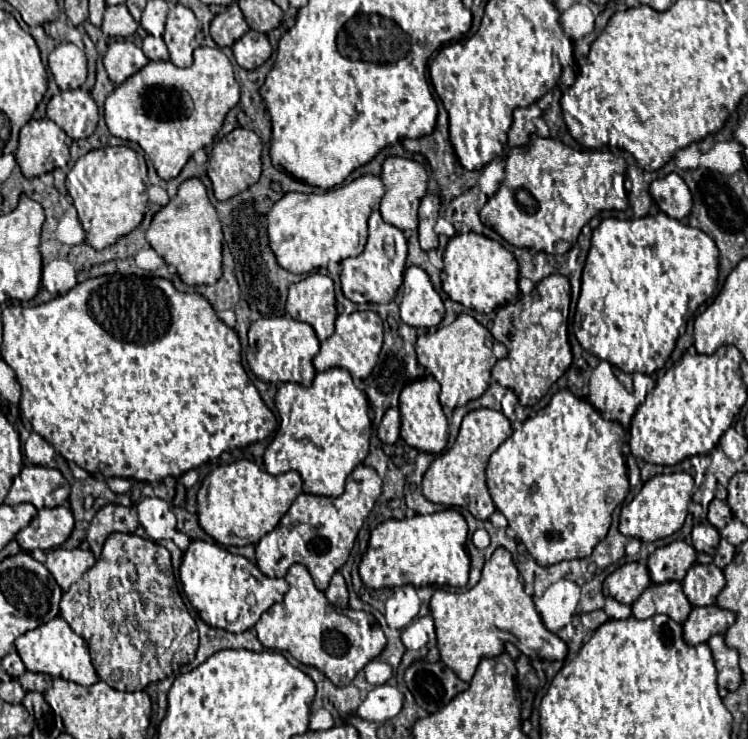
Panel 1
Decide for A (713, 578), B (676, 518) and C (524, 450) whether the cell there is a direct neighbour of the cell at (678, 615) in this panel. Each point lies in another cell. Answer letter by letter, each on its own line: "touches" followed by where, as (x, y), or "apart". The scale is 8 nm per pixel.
A: touches (685, 595)
B: apart
C: apart

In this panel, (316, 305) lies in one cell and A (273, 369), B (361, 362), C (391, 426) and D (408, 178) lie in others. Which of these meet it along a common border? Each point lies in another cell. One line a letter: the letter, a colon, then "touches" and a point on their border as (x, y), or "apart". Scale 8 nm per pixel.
A: touches (304, 322)
B: touches (334, 329)
C: apart
D: apart

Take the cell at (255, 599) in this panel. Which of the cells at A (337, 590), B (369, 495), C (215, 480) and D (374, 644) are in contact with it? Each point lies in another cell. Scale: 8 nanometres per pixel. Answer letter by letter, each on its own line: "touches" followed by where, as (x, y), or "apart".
A: apart
B: touches (266, 574)
C: touches (219, 543)
D: touches (274, 603)

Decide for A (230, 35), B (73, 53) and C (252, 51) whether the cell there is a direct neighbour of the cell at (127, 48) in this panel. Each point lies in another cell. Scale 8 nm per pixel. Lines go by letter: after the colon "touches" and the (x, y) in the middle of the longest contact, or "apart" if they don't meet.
A: apart
B: apart
C: apart

